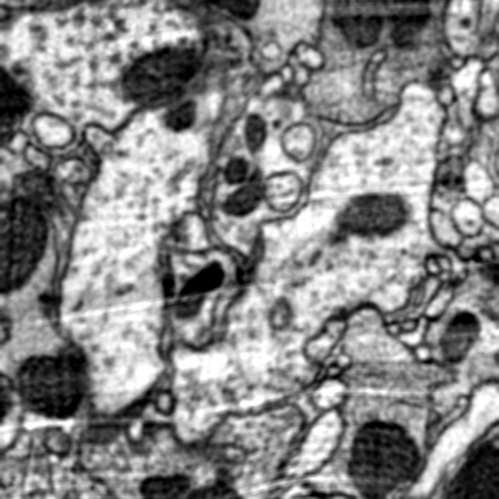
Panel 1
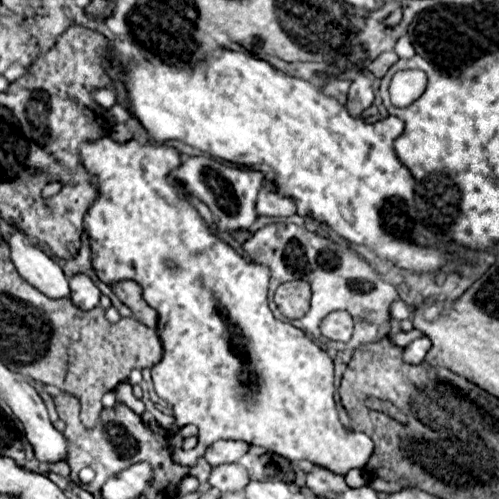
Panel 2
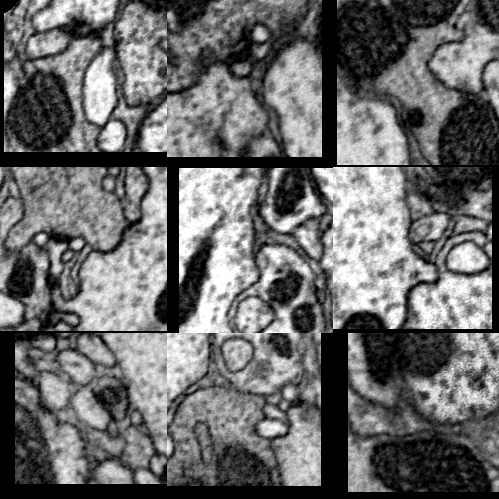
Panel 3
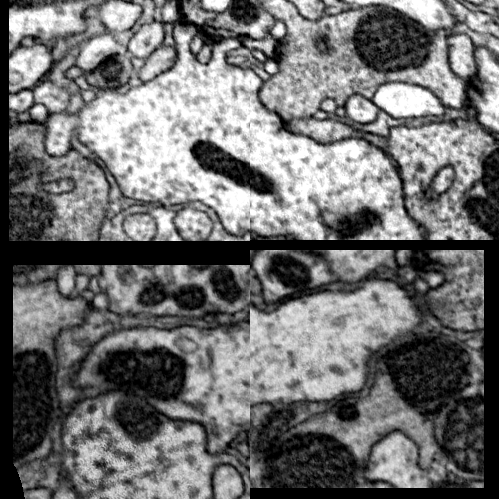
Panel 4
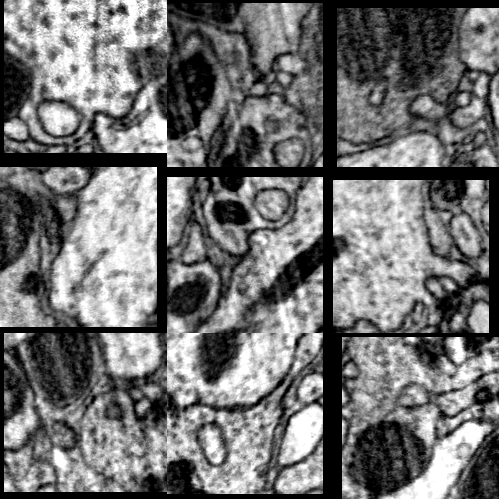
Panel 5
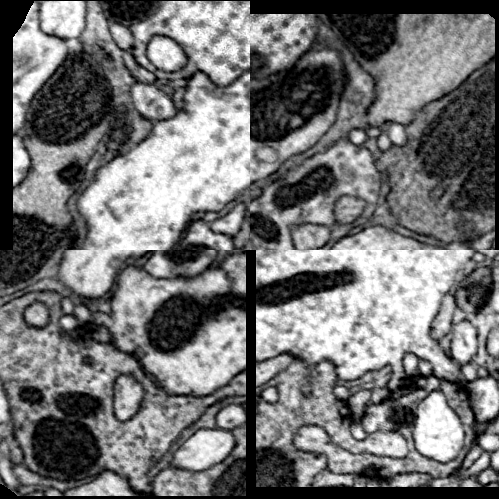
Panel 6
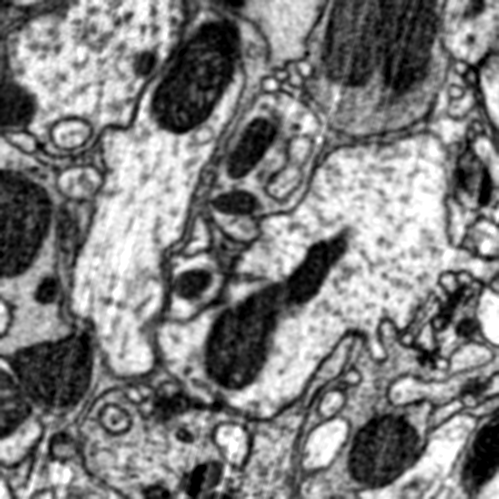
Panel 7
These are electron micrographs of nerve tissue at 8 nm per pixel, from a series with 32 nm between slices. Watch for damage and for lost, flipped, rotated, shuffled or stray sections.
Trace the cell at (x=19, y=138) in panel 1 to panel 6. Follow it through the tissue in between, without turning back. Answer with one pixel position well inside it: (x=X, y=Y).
(x=124, y=40)

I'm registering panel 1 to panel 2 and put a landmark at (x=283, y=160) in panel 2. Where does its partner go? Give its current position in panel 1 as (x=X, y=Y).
(x=154, y=238)

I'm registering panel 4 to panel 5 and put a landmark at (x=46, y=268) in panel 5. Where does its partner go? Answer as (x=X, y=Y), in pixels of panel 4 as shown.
(x=324, y=404)

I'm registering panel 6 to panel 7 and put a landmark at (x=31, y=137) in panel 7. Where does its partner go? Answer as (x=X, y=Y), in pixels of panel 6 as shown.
(x=130, y=35)

